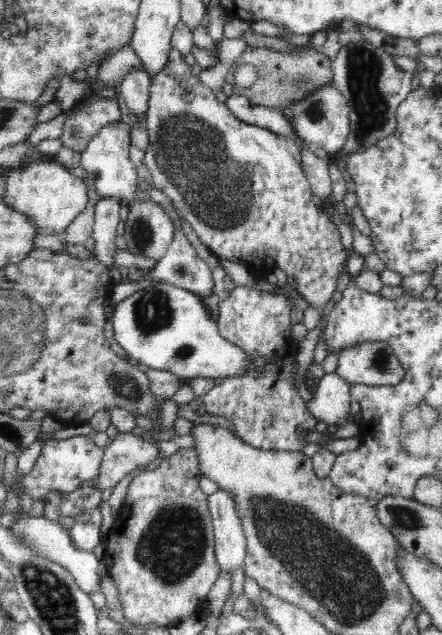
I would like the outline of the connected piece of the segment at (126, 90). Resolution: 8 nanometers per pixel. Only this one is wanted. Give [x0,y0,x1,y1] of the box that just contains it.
[119,68,152,118]

